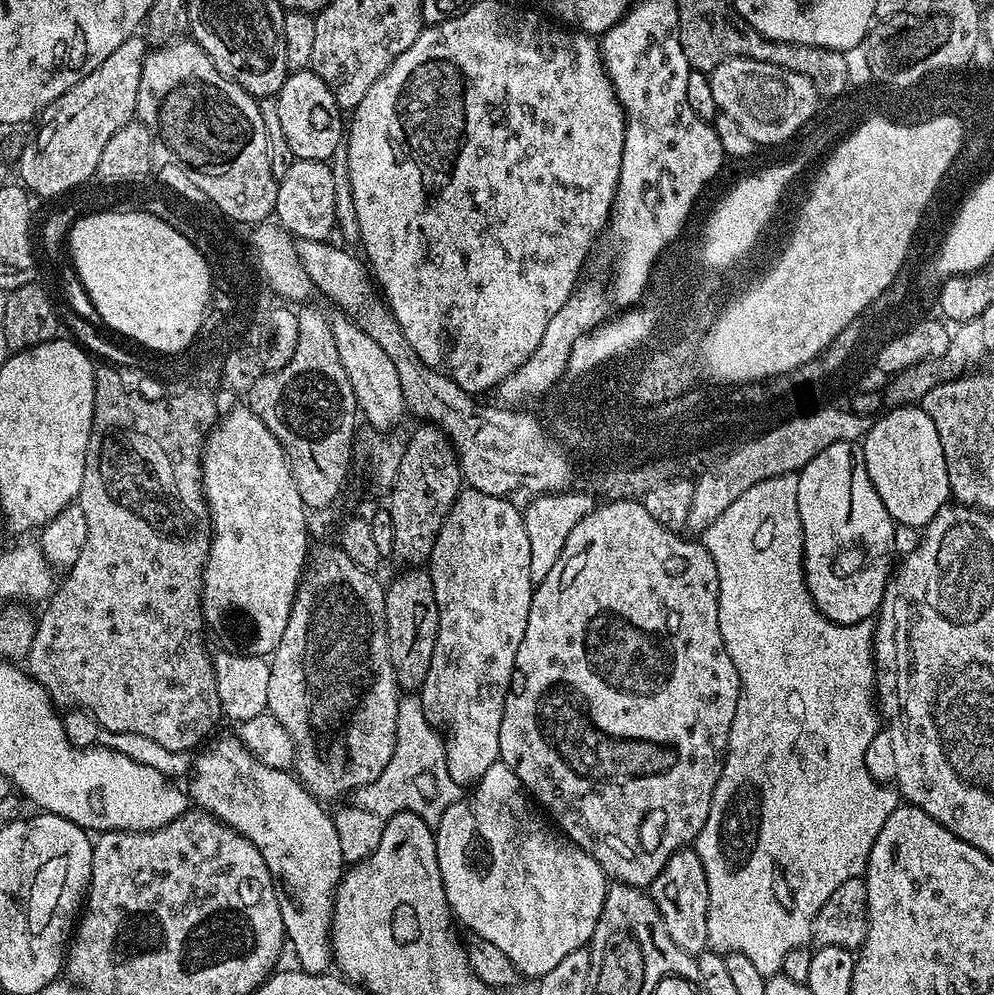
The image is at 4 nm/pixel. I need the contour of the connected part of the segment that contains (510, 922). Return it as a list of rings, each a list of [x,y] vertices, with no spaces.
[[[499,762],[490,766],[490,770],[486,770],[486,774],[482,774],[482,778],[471,791],[461,795],[459,800],[455,800],[449,806],[446,814],[442,814],[440,823],[435,825],[434,831],[436,833],[436,849],[438,850],[438,870],[442,874],[442,886],[446,890],[448,906],[452,910],[453,917],[459,923],[461,920],[469,928],[467,930],[469,933],[480,936],[486,942],[494,942],[494,946],[498,946],[498,950],[502,950],[502,954],[506,954],[506,958],[510,958],[510,962],[519,970],[521,977],[545,976],[550,970],[554,970],[554,966],[558,966],[558,962],[562,962],[562,958],[566,958],[566,954],[581,951],[591,941],[594,926],[598,926],[598,918],[602,914],[602,906],[606,902],[609,877],[605,876],[602,866],[598,866],[598,862],[593,856],[586,854],[586,850],[582,850],[573,840],[569,840],[563,832],[553,827],[541,815],[537,805],[525,792],[522,782],[518,782],[518,774],[514,774],[514,770],[510,770],[510,766]]]

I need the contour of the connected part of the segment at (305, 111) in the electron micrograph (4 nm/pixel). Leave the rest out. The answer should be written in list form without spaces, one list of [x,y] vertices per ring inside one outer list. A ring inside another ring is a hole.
[[[292,70],[288,77],[282,82],[280,91],[274,97],[278,106],[278,118],[282,130],[286,133],[286,142],[290,145],[293,157],[297,160],[322,160],[331,161],[334,155],[342,146],[346,136],[346,120],[342,115],[342,109],[338,102],[334,102],[334,94],[330,94],[330,86],[318,78],[318,74],[311,70]]]

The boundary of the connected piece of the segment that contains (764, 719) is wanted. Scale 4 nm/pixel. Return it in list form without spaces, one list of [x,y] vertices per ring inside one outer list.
[[[796,474],[766,478],[762,482],[750,486],[750,490],[746,490],[746,494],[734,498],[734,502],[730,502],[730,506],[726,506],[726,510],[722,510],[722,514],[718,514],[718,518],[702,533],[702,543],[705,550],[710,554],[710,558],[714,558],[714,566],[718,570],[718,586],[720,587],[720,593],[718,594],[718,626],[722,634],[722,642],[726,646],[726,654],[730,654],[730,662],[734,662],[734,670],[738,670],[738,678],[740,679],[740,701],[738,702],[738,710],[734,714],[734,722],[730,726],[728,750],[724,754],[724,765],[720,771],[718,786],[714,786],[714,798],[710,802],[710,814],[706,818],[706,826],[702,826],[702,830],[696,835],[694,841],[696,853],[702,858],[702,866],[706,870],[706,886],[710,894],[710,906],[708,907],[708,943],[715,951],[721,954],[727,954],[729,952],[746,954],[746,958],[750,958],[750,962],[754,962],[758,974],[762,974],[767,978],[769,976],[775,976],[780,972],[782,958],[786,958],[786,954],[790,954],[790,950],[803,948],[812,940],[814,918],[818,914],[818,910],[822,910],[822,902],[826,902],[826,898],[830,898],[830,894],[834,894],[834,890],[838,890],[838,886],[842,886],[842,882],[846,882],[855,876],[863,877],[864,871],[868,868],[868,859],[870,858],[870,850],[874,846],[874,838],[878,838],[878,830],[882,830],[882,826],[886,826],[886,818],[890,818],[890,814],[894,814],[894,810],[898,807],[897,789],[892,786],[887,788],[886,785],[879,784],[879,782],[868,773],[868,764],[864,761],[868,756],[868,747],[871,746],[872,739],[876,736],[876,731],[878,731],[879,728],[881,731],[882,728],[882,717],[875,701],[876,654],[872,650],[874,628],[873,625],[868,622],[862,624],[835,624],[833,620],[826,618],[820,613],[818,606],[812,600],[810,590],[804,581],[804,535],[802,534],[802,518],[798,514],[798,475]]]

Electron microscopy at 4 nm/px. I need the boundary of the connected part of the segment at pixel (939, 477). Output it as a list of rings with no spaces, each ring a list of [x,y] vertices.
[[[896,406],[888,411],[873,419],[872,428],[864,435],[862,447],[866,458],[866,470],[870,474],[870,482],[874,482],[874,490],[878,490],[878,498],[882,498],[882,506],[886,506],[892,519],[897,524],[905,524],[920,530],[925,524],[929,524],[934,514],[938,514],[938,510],[942,510],[950,500],[952,487],[946,474],[942,438],[938,438],[938,429],[934,427],[930,414],[926,414],[923,407]]]

